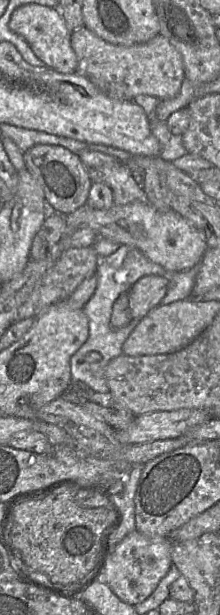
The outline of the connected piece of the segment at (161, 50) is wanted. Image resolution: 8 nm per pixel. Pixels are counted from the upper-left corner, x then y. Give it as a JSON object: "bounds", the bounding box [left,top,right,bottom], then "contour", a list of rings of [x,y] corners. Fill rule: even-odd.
{"bounds":[71,26,185,100],"contour":[[[82,26],[72,31],[71,45],[78,59],[77,72],[89,79],[101,79],[120,86],[130,95],[130,100],[137,95],[154,96],[159,100],[172,98],[180,91],[185,78],[181,54],[161,34],[144,43],[124,46],[109,43]]]}

